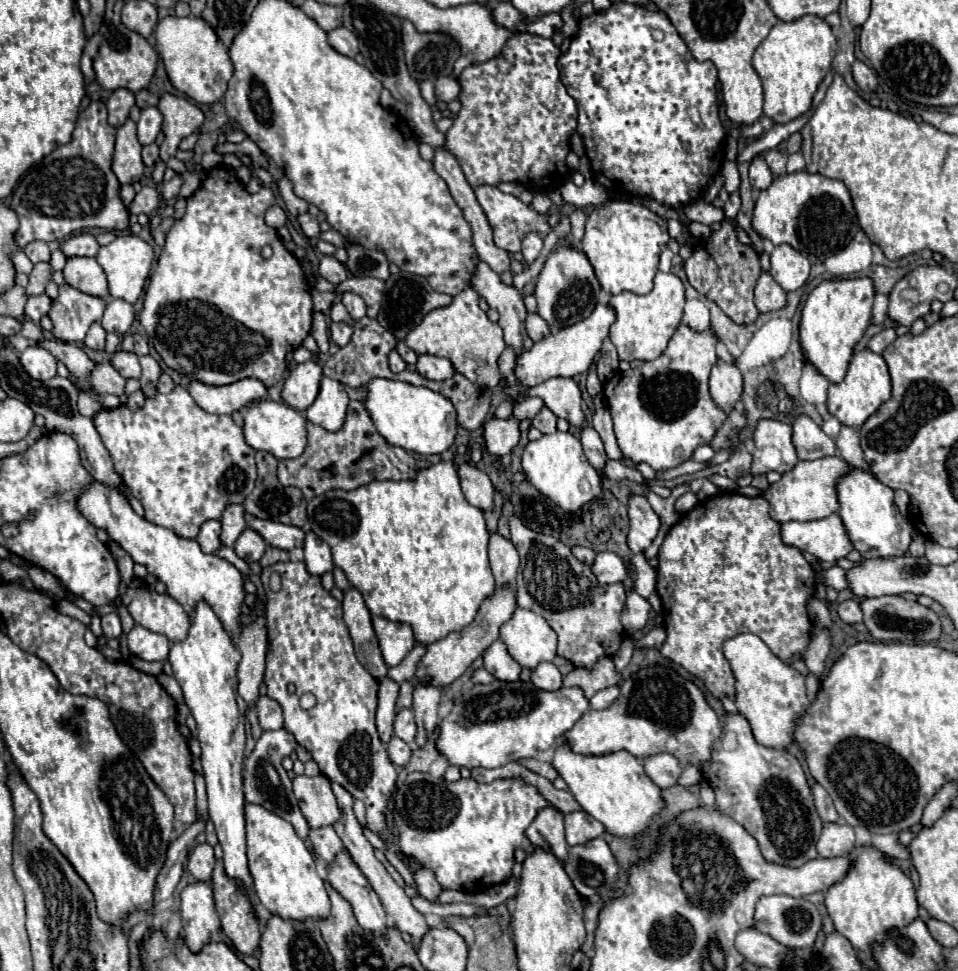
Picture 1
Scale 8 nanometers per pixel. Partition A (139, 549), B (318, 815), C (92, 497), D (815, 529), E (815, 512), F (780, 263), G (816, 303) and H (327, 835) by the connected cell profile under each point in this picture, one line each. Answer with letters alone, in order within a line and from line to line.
A C
B
D
E
F
G
H

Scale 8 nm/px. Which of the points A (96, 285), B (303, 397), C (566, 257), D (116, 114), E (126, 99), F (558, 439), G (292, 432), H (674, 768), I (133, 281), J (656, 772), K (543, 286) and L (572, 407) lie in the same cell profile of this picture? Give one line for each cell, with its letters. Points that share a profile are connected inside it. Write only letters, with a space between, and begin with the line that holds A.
A
B
C K
D E
F
G
H J
I
L

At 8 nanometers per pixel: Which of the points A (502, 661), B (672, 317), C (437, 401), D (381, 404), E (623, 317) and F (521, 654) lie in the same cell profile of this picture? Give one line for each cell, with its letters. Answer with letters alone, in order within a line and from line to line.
A
B E
C D
F

